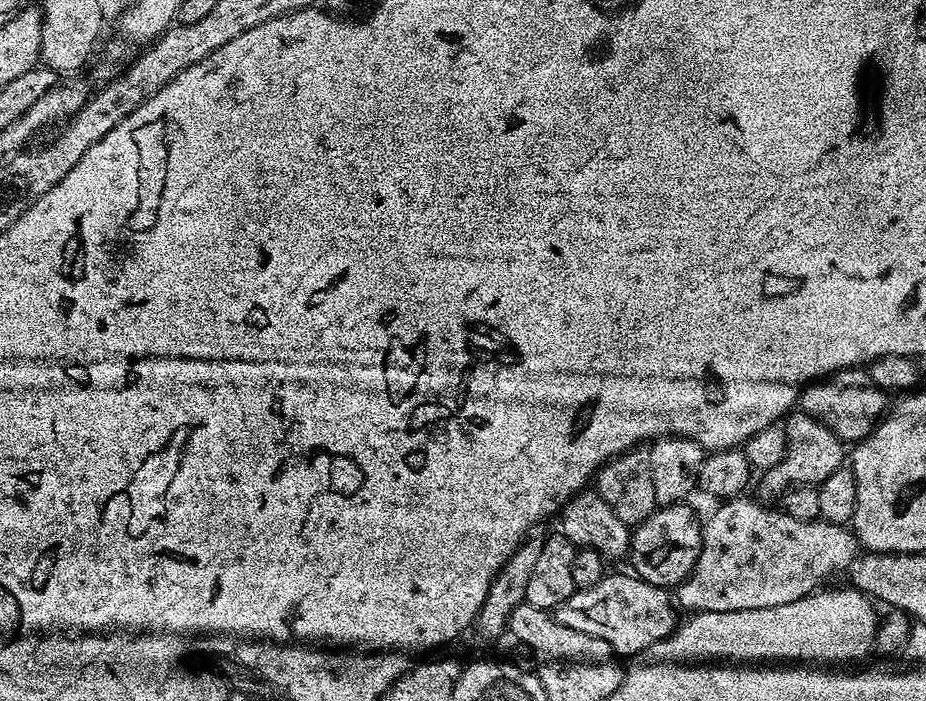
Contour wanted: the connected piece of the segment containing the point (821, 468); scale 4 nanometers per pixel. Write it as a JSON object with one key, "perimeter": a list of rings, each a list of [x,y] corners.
{"perimeter":[[[799,410],[793,411],[783,421],[782,427],[784,433],[788,435],[788,449],[782,462],[778,462],[778,466],[774,466],[759,477],[761,479],[761,497],[759,496],[759,499],[764,502],[783,501],[784,495],[791,488],[818,486],[822,482],[826,482],[826,478],[830,478],[830,474],[834,474],[846,464],[845,443],[837,439],[826,426],[822,426],[820,422],[810,418],[810,414]]]}

